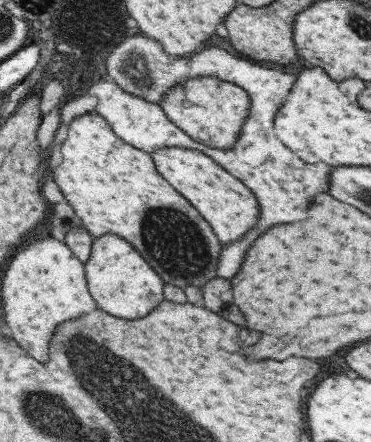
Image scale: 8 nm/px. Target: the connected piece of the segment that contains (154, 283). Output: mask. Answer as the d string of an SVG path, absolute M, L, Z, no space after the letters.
M106 233L93 238L89 259L83 265L92 298L98 307L112 316L126 320L142 318L164 298L165 284L160 275L128 241L117 234Z

